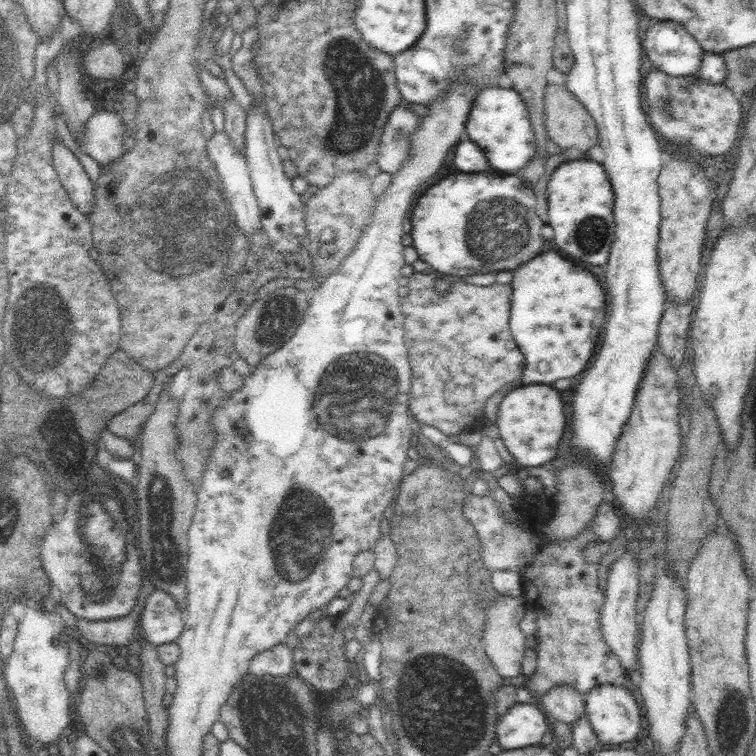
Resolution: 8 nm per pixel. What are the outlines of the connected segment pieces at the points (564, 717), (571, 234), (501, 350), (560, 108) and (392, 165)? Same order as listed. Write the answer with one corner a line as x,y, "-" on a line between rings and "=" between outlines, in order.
554,685
548,693
542,695
540,704
552,718
571,726
585,714
584,697
574,685
=
571,160
556,167
547,186
547,214
554,228
554,242
568,256
594,266
606,265
616,238
613,206
615,195
602,164
594,160
=
414,272
408,277
408,295
400,298
404,314
404,342
411,366
411,389
408,410
424,424
432,425
444,434
460,434
464,429
476,426
485,416
489,398
507,384
521,380
524,356
513,339
509,316
512,285
494,283
476,286
462,278
450,278
451,290
441,295
434,289
441,273
=
548,83
544,98
546,112
544,127
554,144
559,148
580,151
581,154
588,154
588,150
600,144
596,122
565,84
=
402,102
390,114
384,126
380,145
377,152
377,164
388,174
396,174
402,163
408,159
410,137
420,127
420,117
410,109
406,109

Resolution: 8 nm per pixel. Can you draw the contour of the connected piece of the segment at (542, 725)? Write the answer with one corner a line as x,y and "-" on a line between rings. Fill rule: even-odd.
517,702
511,706
497,722
498,740
502,748
514,750
539,745
550,731
542,711
538,704

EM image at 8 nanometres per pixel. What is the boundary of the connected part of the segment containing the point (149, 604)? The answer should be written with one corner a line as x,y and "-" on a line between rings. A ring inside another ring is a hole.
159,588
146,598
140,620
148,641
158,646
176,642
184,630
184,614
178,609
178,603

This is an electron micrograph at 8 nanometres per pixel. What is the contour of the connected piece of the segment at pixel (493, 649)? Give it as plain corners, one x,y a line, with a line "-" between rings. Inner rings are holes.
510,595
500,596
500,600
496,600
490,606
490,610
486,608
488,622
486,622
483,640
486,644
485,653
503,678
518,676
523,671
524,662
531,659
531,654
526,647
526,637
519,627
526,611
525,600
519,597
510,597

